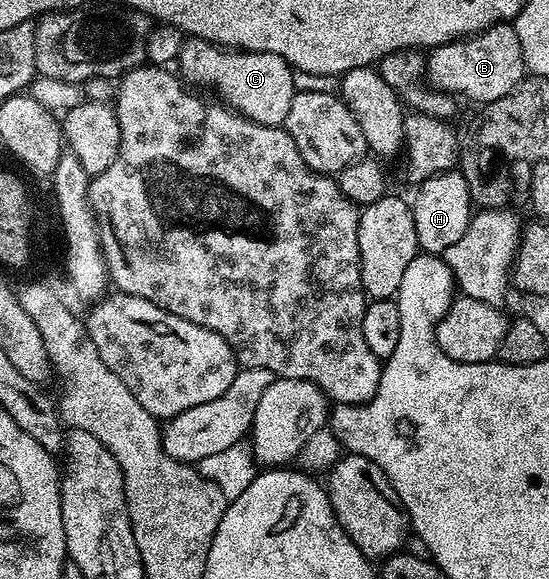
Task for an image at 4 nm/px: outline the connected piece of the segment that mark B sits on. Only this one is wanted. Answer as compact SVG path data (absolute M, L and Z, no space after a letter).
M510 23L493 25L469 37L437 45L429 50L424 74L431 89L451 95L463 93L468 100L479 103L492 102L508 95L526 76L524 51L520 51L520 39L516 39L516 31Z

